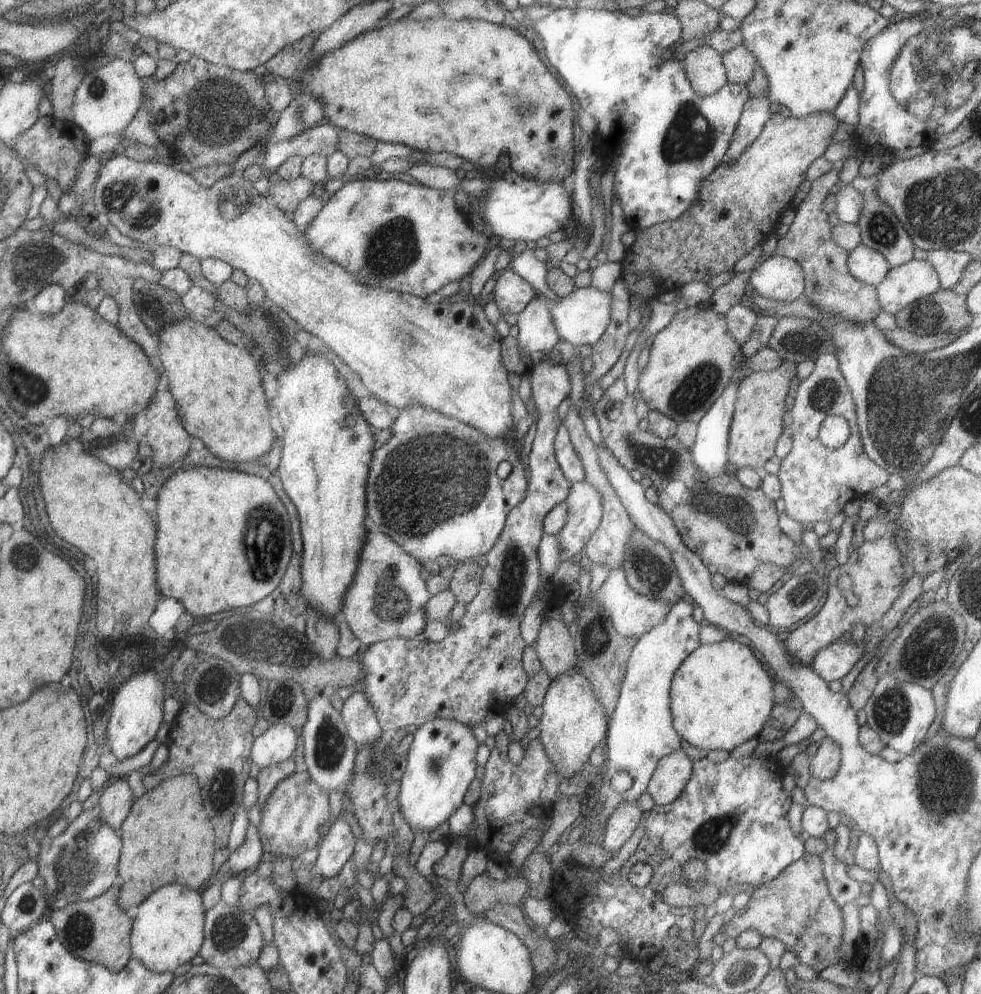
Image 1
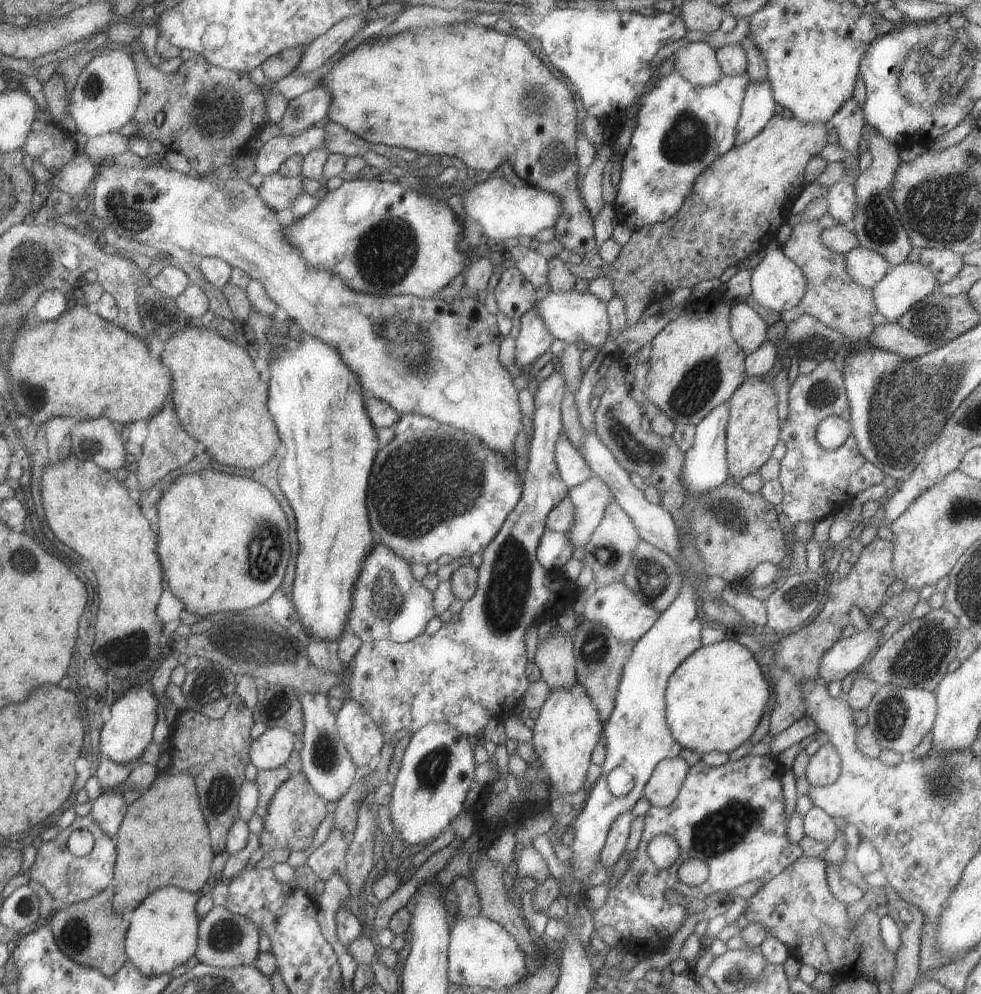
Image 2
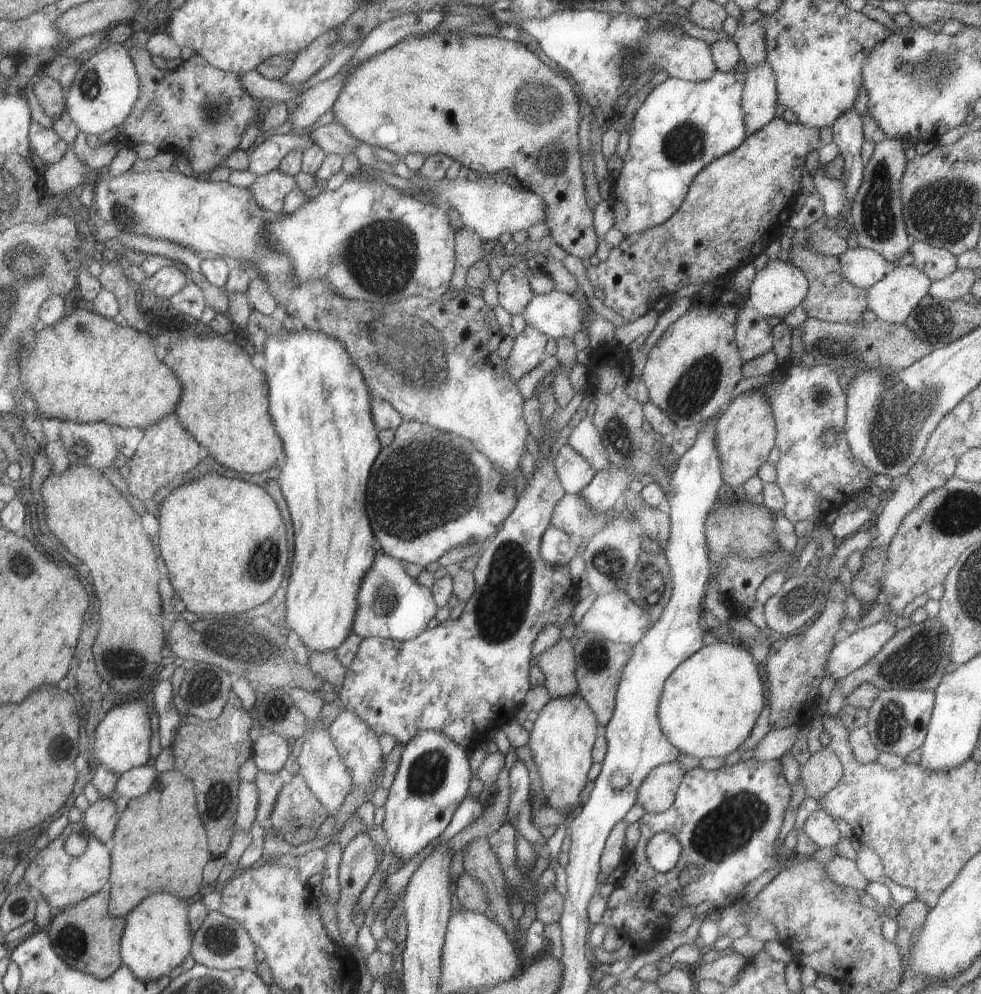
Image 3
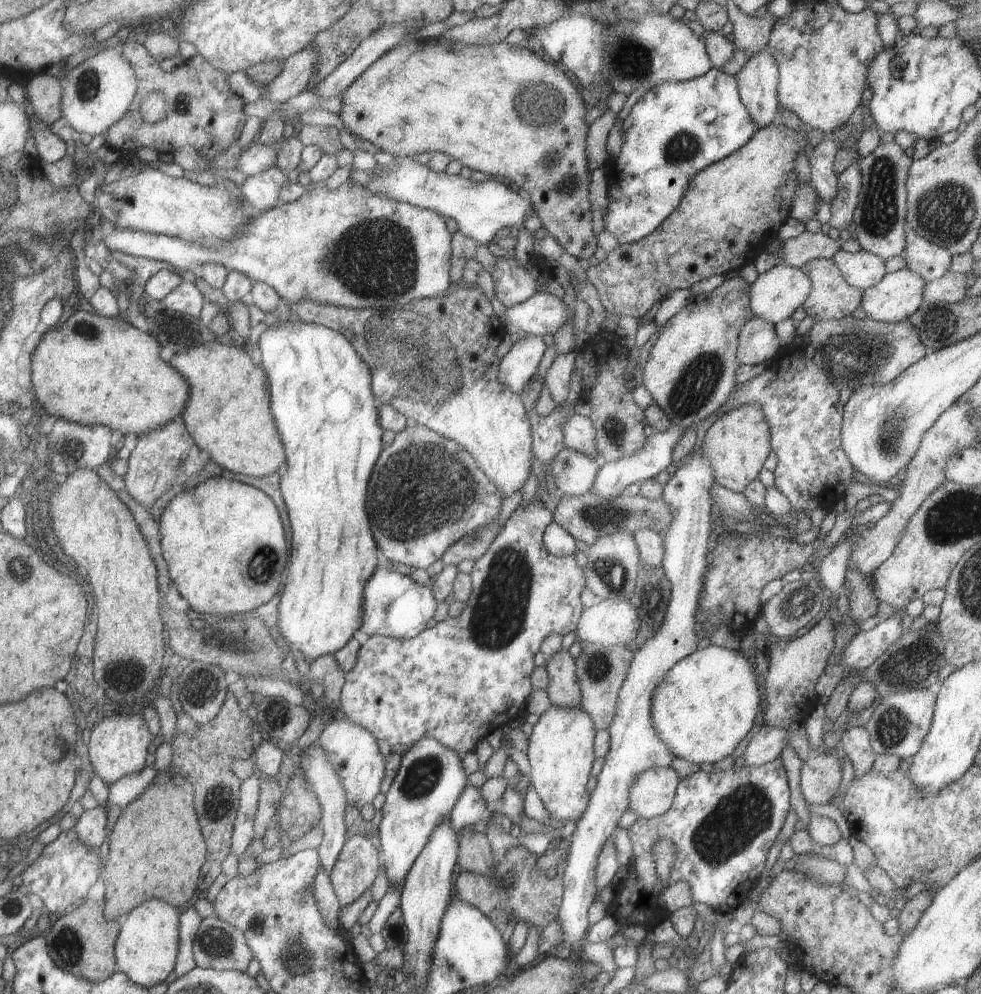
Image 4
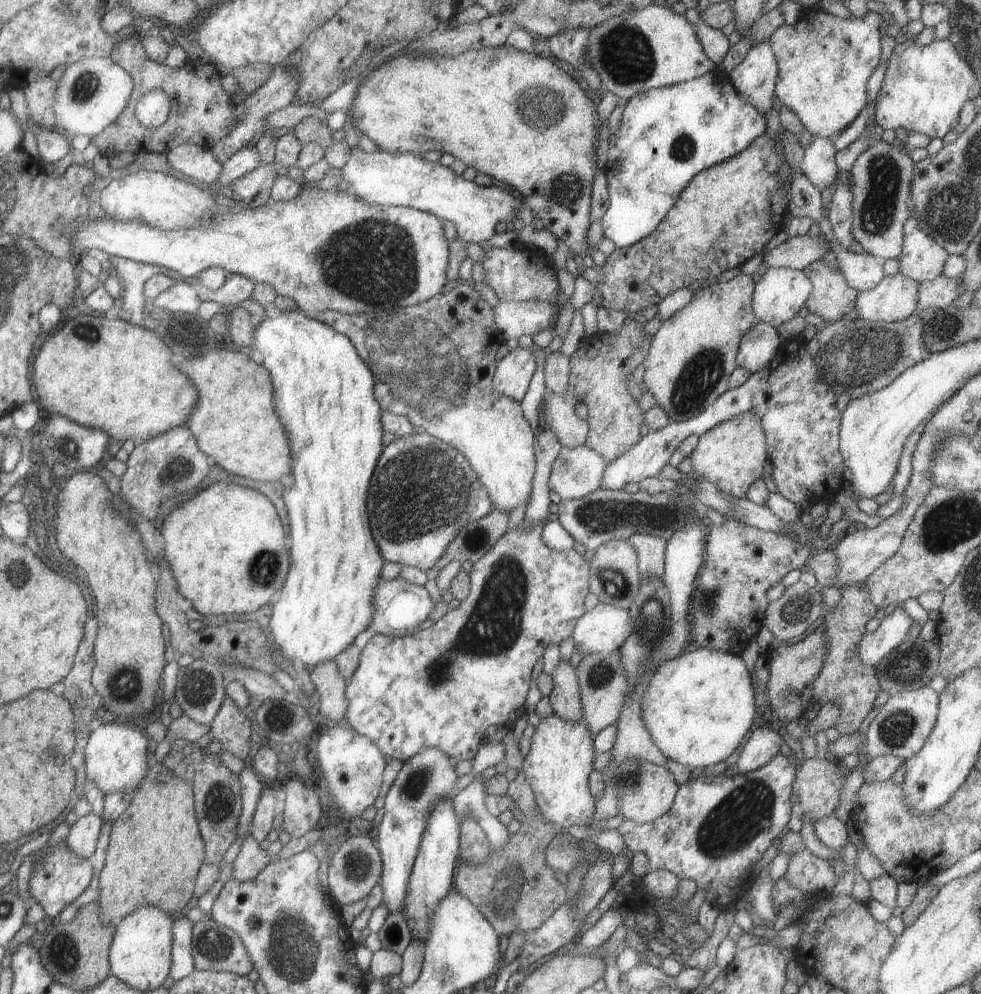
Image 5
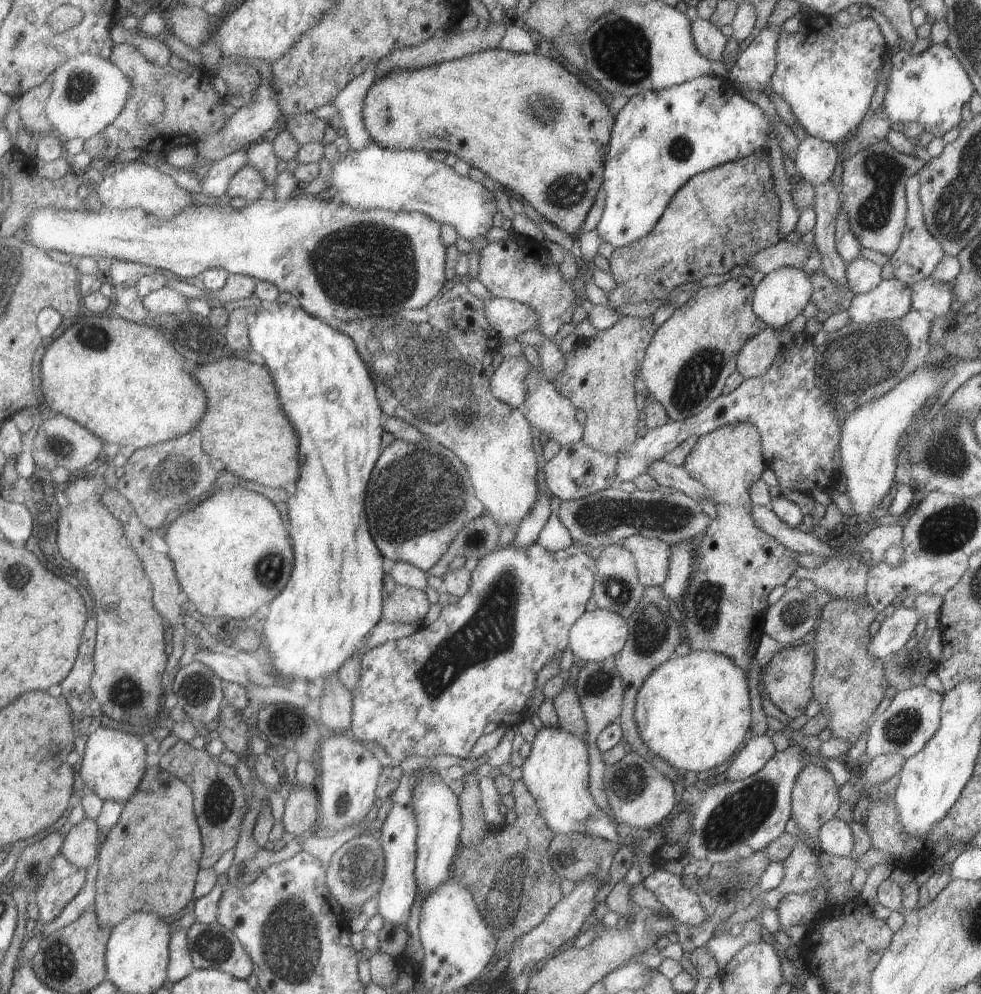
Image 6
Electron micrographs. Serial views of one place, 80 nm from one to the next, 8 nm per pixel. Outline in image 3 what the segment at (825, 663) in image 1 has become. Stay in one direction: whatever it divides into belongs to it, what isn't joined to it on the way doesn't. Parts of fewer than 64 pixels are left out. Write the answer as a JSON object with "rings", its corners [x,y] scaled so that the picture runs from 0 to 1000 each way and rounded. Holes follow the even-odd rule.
{"rings":[[[901,623],[886,631],[874,632],[867,639],[856,639],[845,655],[841,679],[851,685],[860,682],[886,666],[912,636],[909,624]]]}

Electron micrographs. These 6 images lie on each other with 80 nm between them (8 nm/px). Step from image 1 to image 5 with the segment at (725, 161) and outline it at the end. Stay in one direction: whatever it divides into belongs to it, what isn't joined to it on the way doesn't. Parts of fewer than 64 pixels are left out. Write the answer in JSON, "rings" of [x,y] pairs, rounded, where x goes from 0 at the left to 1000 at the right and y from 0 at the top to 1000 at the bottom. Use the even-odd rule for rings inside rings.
{"rings":[[[778,40],[766,45],[759,58],[743,72],[741,78],[753,99],[782,119],[786,109],[792,106],[788,93],[792,74],[792,62],[786,44]]]}

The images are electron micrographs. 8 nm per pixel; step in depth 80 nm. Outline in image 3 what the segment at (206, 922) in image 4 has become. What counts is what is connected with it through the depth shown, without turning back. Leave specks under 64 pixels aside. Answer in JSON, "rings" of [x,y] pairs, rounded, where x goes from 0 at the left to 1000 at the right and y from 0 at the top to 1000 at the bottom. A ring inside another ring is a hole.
{"rings":[[[222,915],[213,916],[205,932],[197,940],[198,946],[194,954],[194,961],[198,968],[214,975],[233,976],[257,974],[260,969],[260,949],[248,931],[234,925]]]}

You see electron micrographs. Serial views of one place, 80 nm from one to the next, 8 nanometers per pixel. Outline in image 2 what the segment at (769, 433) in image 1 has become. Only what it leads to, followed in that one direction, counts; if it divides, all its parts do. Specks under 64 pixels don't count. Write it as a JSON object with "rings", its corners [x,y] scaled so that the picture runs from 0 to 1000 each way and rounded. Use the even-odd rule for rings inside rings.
{"rings":[[[760,379],[742,400],[744,406],[740,437],[740,464],[743,482],[751,485],[756,479],[773,475],[786,459],[795,438],[796,423],[792,420],[792,399],[788,383],[783,379]]]}

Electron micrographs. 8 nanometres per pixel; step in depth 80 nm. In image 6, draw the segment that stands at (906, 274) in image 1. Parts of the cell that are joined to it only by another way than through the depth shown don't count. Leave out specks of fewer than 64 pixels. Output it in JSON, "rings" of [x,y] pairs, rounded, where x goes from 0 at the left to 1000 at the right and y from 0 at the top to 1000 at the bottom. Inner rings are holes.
{"rings":[[[915,280],[898,281],[890,292],[870,297],[862,312],[874,326],[918,320],[929,312],[929,293]]]}

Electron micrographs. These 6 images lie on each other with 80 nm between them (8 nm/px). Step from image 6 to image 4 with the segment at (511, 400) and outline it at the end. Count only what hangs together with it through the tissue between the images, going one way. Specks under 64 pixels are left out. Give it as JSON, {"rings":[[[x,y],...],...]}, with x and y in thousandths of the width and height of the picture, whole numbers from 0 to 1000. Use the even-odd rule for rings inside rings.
{"rings":[[[535,338],[522,346],[508,367],[507,382],[516,392],[534,398],[533,390],[547,373],[557,348],[549,338]]]}

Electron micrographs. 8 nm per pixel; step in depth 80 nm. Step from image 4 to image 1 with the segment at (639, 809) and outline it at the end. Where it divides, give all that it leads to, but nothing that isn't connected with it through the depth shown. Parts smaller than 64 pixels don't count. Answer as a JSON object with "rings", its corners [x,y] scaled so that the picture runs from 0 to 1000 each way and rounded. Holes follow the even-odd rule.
{"rings":[[[694,753],[670,766],[659,791],[668,810],[681,810],[694,799],[704,781],[705,767]]]}

